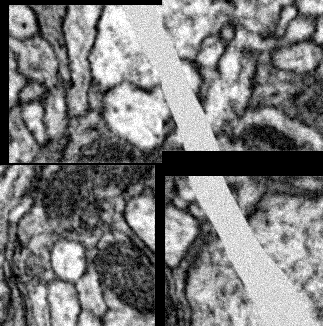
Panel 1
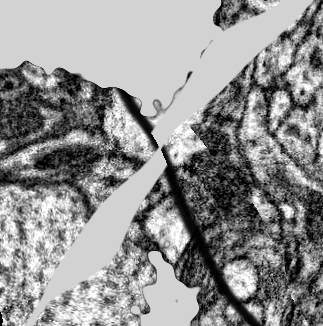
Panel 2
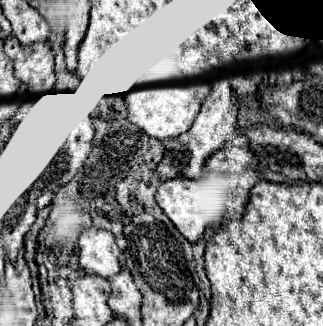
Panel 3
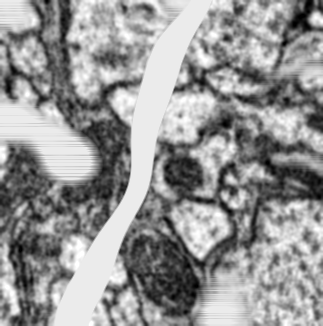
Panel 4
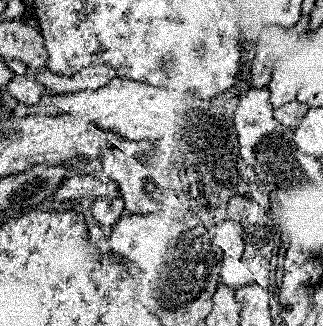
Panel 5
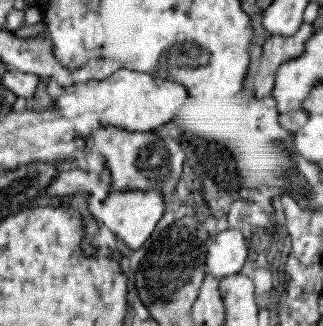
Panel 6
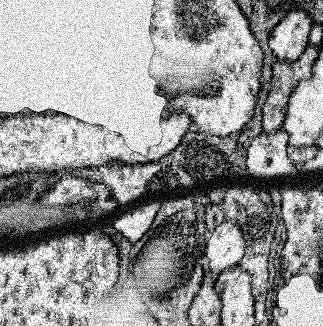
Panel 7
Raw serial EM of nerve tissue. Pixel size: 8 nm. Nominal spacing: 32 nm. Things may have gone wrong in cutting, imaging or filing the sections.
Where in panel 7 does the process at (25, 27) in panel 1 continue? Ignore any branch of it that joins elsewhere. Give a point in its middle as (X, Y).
(291, 37)

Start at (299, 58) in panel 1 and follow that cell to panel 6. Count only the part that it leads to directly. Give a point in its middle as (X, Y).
(23, 85)

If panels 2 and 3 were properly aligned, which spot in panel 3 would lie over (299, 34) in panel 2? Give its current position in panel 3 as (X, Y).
(11, 44)

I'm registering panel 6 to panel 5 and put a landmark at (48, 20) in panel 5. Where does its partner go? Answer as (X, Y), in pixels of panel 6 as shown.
(56, 12)

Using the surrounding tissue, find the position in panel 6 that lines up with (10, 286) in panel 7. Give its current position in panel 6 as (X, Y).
(20, 324)

